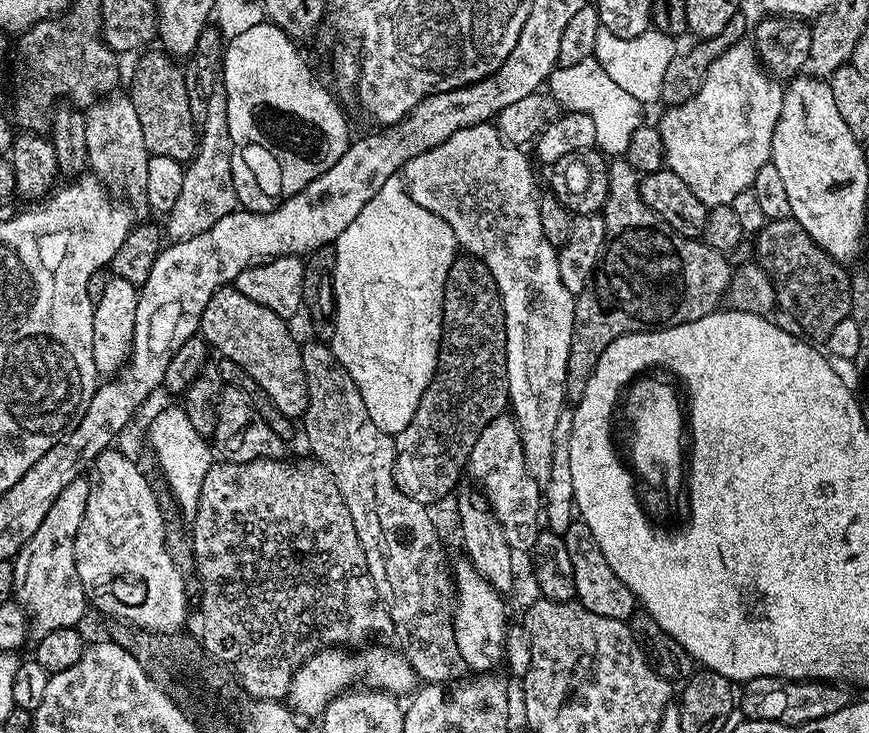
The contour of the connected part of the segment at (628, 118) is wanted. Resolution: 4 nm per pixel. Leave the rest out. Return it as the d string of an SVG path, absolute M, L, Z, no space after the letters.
M594 58L566 68L556 67L546 81L546 88L552 91L552 96L561 104L561 109L568 112L589 112L595 125L595 147L609 157L623 157L634 130L645 123L641 97L630 90L622 90Z

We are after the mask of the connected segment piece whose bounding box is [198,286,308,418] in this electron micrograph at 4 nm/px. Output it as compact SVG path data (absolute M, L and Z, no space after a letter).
M225 286L216 292L198 318L198 332L208 344L213 344L223 359L234 362L266 390L270 402L282 410L282 414L293 418L303 417L308 409L308 379L302 370L301 345L292 337L289 321L258 306L254 298Z

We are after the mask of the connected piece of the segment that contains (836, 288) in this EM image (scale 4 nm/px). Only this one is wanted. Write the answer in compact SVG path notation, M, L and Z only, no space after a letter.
M791 218L769 220L760 232L755 233L754 247L754 262L770 278L770 282L774 286L779 311L784 311L801 328L799 331L805 337L811 338L813 341L820 340L816 342L827 341L828 335L834 330L836 324L851 317L850 290L852 289L852 281L850 272L844 269L847 267L841 261L822 251L814 238L802 228L797 220Z

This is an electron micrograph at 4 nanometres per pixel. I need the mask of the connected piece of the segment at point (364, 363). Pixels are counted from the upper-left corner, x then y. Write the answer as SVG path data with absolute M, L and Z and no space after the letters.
M366 216L354 218L336 240L334 262L334 311L336 329L330 341L336 360L362 394L378 430L395 434L410 426L414 410L436 372L444 321L444 287L450 266L458 258L454 230L441 216L434 218L434 240L368 240Z

